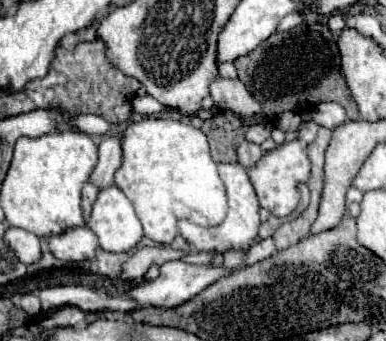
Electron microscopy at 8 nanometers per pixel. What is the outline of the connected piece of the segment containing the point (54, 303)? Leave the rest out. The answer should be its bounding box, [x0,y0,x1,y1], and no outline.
[38,286,140,314]

